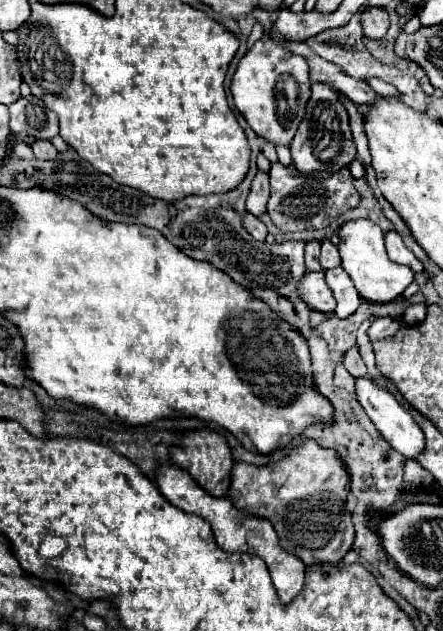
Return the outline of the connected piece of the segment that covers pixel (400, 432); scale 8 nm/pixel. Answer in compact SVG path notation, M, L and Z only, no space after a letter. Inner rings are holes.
M358 377L356 379L356 397L358 397L358 403L362 405L362 409L366 411L366 415L370 417L370 421L376 425L376 429L382 433L382 437L390 443L390 447L394 451L398 451L406 459L416 459L422 453L422 449L424 449L424 433L422 433L422 429L398 405L398 401L394 399L394 395L390 391L378 387L374 381L370 381L366 377Z

